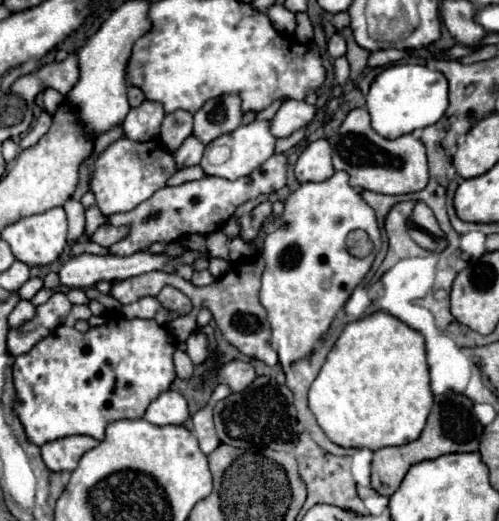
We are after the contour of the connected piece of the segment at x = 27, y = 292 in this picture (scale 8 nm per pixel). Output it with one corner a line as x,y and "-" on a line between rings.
30,278
16,294
20,296
20,300
30,300
30,298
34,298
34,294
36,294
40,288
42,288
42,280
40,280
40,278

